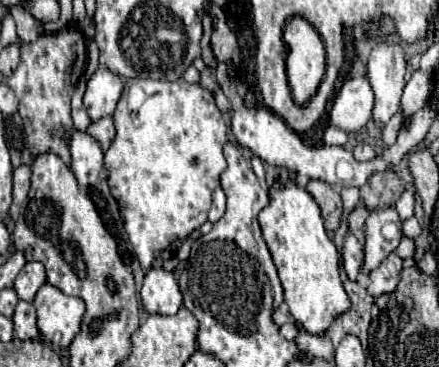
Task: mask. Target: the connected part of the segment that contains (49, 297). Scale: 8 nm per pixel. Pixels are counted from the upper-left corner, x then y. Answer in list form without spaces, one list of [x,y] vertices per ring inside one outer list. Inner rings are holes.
[[[45,282],[39,288],[33,306],[37,308],[37,326],[41,334],[51,344],[67,348],[81,328],[85,302],[81,298],[67,296],[57,286]]]

